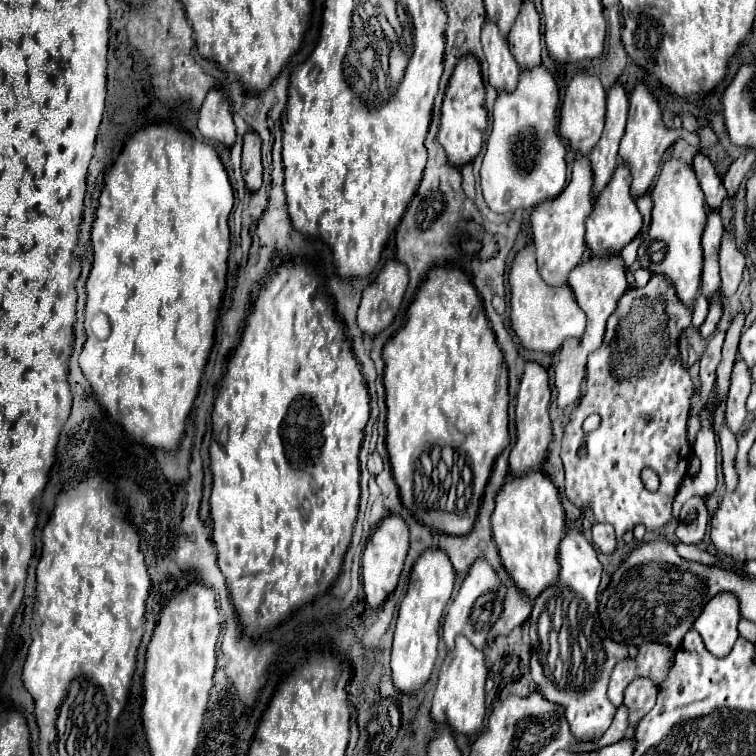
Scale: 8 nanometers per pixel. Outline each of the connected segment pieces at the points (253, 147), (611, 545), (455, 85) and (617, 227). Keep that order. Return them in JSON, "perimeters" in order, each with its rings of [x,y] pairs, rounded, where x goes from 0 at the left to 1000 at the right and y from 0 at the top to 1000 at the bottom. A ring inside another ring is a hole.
{"perimeters":[[[[325,175],[320,190],[320,233],[328,251],[341,251],[347,246],[347,214],[344,214],[344,180],[339,175]]],[[[786,693],[783,696],[783,717],[796,733],[810,733],[815,725],[812,701],[804,693]]],[[[624,74],[608,77],[590,116],[590,127],[585,135],[585,159],[579,172],[579,188],[590,198],[593,214],[598,214],[598,220],[614,220],[624,214],[638,196],[640,188],[638,180],[646,169],[646,148],[640,143],[640,127],[643,122],[632,79]]],[[[828,214],[817,217],[810,238],[802,243],[802,249],[786,262],[783,280],[775,291],[775,323],[783,333],[783,339],[794,339],[799,333],[820,333],[849,302],[849,286],[841,275],[841,267],[833,257],[836,230]]]]}

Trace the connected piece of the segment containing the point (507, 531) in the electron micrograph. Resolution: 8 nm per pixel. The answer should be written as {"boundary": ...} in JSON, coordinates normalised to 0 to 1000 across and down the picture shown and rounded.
{"boundary":[[[698,624],[667,638],[653,664],[651,704],[669,757],[698,791],[706,794],[720,778],[735,770],[741,754],[738,720],[749,704],[749,683],[738,648],[720,624]]]}

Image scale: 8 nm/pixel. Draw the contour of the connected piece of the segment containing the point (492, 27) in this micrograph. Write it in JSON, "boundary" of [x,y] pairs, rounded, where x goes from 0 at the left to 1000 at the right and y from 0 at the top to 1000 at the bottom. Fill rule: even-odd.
{"boundary":[[[643,26],[638,34],[638,63],[646,79],[648,111],[656,119],[680,119],[688,87],[677,77],[669,50],[656,40],[656,32],[648,26]]]}

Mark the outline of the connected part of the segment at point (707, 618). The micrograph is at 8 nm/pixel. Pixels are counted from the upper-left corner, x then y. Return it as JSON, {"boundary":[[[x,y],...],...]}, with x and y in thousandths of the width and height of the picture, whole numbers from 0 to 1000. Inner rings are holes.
{"boundary":[[[955,783],[931,802],[915,831],[929,841],[934,860],[947,868],[960,868],[976,844],[976,823],[976,791],[968,783]]]}

